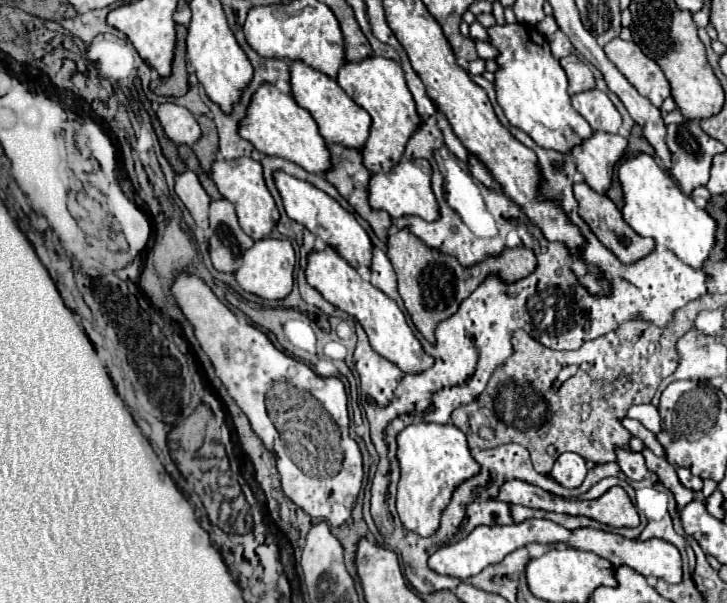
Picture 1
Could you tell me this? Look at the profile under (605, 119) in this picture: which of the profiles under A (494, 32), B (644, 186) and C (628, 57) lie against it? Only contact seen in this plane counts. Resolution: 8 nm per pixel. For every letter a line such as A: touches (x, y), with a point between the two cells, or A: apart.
A: touches (580, 114)
B: apart
C: apart

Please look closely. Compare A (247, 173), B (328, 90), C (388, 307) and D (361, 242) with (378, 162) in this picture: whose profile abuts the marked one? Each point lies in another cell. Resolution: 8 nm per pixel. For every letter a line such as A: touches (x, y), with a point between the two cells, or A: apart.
A: apart
B: touches (360, 106)
C: apart
D: apart

